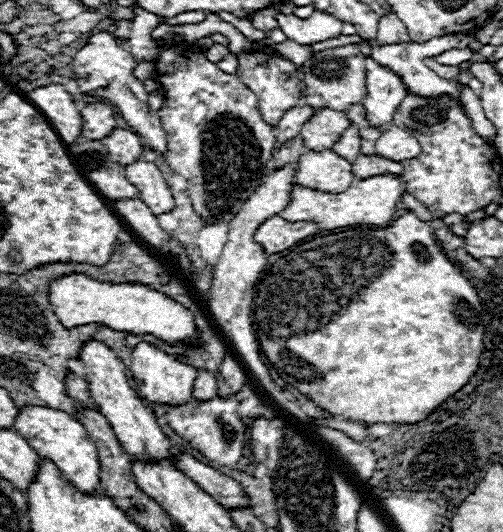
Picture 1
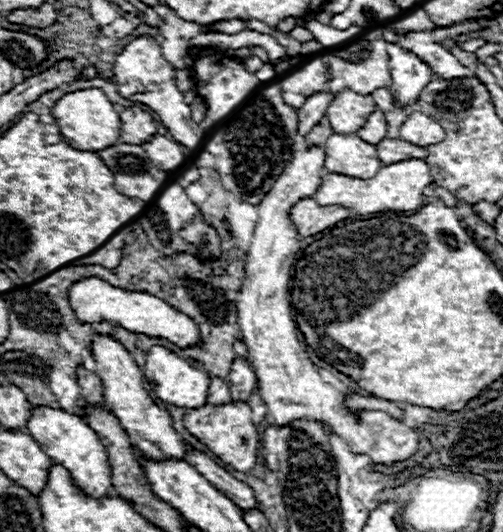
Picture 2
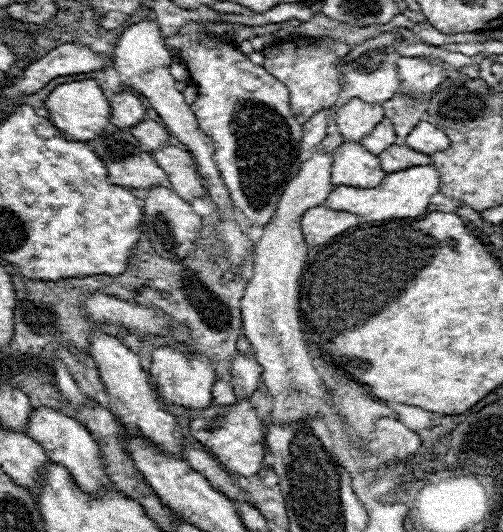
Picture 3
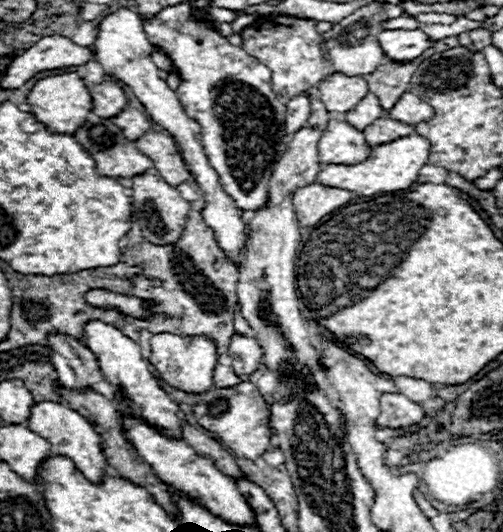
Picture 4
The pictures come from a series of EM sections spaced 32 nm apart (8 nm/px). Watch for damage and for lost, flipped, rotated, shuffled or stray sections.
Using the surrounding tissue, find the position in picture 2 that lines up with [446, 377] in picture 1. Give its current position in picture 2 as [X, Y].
[479, 368]

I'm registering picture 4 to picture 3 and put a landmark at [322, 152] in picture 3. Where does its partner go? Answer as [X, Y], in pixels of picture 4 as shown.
[308, 130]

